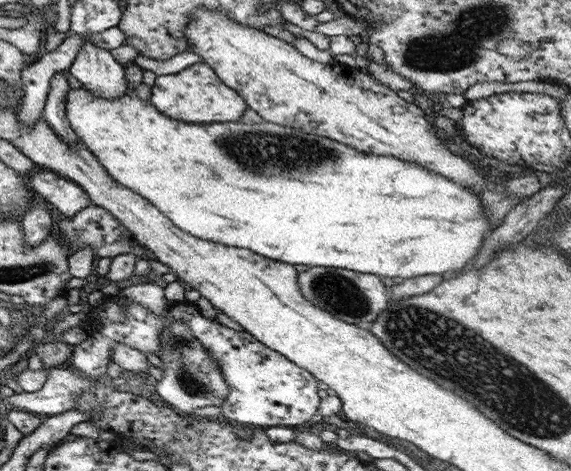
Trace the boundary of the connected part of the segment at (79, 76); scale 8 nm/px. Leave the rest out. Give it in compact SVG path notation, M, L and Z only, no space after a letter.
M86 42L67 68L81 88L100 99L115 100L129 95L124 67L116 62L108 50Z

